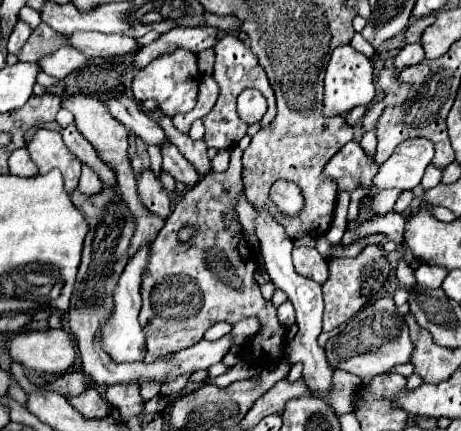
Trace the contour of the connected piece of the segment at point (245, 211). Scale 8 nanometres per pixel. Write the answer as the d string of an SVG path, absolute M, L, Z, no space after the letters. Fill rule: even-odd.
M242 191L240 194L236 211L239 216L240 223L242 227L244 227L244 231L248 233L248 235L254 235L254 225L252 225L252 219L254 219L254 215L256 215L256 211L254 208L248 203L247 198L245 196L245 192Z

